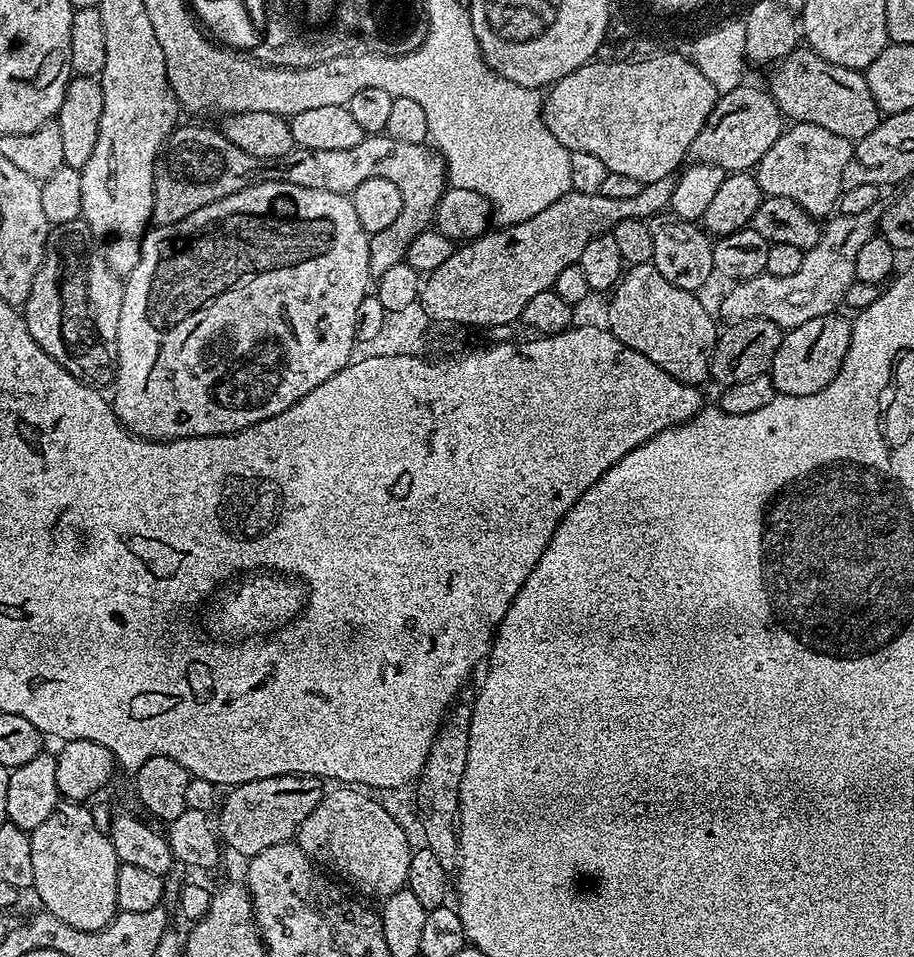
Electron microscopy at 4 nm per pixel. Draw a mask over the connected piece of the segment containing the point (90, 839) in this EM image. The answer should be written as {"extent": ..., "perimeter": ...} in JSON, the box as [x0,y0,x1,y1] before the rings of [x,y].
{"extent":[30,802,121,930],"perimeter":[[[61,802],[56,805],[54,814],[42,822],[30,833],[30,859],[34,865],[34,882],[32,888],[41,900],[43,911],[54,914],[54,918],[62,918],[66,926],[74,926],[74,930],[102,930],[112,921],[118,911],[116,907],[116,883],[121,862],[116,856],[109,833],[96,825],[92,812],[80,802]]]}

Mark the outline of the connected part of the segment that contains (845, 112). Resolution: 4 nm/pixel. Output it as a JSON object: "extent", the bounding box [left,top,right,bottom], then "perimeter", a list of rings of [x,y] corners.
{"extent":[770,47,882,141],"perimeter":[[[797,47],[775,65],[770,91],[780,107],[780,115],[798,124],[822,126],[850,141],[861,140],[878,126],[882,119],[880,107],[870,94],[863,71],[826,62],[811,48]]]}

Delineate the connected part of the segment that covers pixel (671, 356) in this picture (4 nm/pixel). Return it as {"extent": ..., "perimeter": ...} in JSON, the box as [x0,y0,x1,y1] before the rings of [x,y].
{"extent":[606,263,718,386],"perimeter":[[[651,263],[631,265],[620,277],[620,283],[611,289],[611,296],[612,301],[608,304],[606,327],[609,332],[614,334],[614,338],[618,338],[618,342],[630,346],[630,350],[638,350],[638,354],[650,358],[650,362],[654,362],[654,366],[666,370],[666,374],[678,378],[683,384],[700,386],[703,385],[704,379],[706,381],[709,379],[708,367],[716,345],[718,320],[713,313],[713,317],[708,313],[707,306],[699,300],[701,297],[697,293],[682,290],[678,286],[674,286],[674,282],[666,282],[666,278],[662,278],[662,274],[658,274],[656,265]]]}

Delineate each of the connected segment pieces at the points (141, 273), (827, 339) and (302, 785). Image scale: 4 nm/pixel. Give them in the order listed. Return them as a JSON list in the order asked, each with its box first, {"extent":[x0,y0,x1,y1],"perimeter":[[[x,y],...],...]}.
[{"extent":[110,180,370,442],"perimeter":[[[266,180],[262,184],[252,184],[249,188],[243,188],[238,194],[230,194],[230,198],[222,198],[210,206],[202,206],[202,210],[194,210],[194,214],[190,214],[178,222],[161,224],[144,233],[138,266],[134,266],[134,270],[127,273],[124,280],[122,314],[118,314],[116,379],[114,381],[114,387],[110,392],[112,409],[116,412],[120,423],[128,431],[135,434],[135,436],[139,436],[141,440],[154,440],[157,442],[194,438],[195,436],[230,436],[233,432],[241,432],[243,428],[254,426],[266,418],[274,418],[274,414],[282,414],[282,410],[290,410],[299,400],[306,398],[306,394],[310,394],[310,390],[314,390],[314,386],[322,386],[322,382],[326,382],[331,376],[341,372],[350,363],[353,359],[352,348],[354,349],[354,345],[356,344],[356,339],[354,338],[354,313],[356,313],[358,302],[362,302],[362,298],[369,295],[370,292],[370,273],[368,270],[370,266],[370,246],[368,245],[370,233],[364,229],[362,222],[358,222],[358,214],[354,214],[354,206],[351,199],[345,193],[343,196],[342,193],[331,192],[328,188],[331,187],[317,186],[307,188],[306,186],[294,186],[290,182],[282,182],[281,180]]]},{"extent":[770,312,852,395],"perimeter":[[[831,312],[822,318],[810,318],[810,322],[802,322],[802,326],[784,332],[782,342],[778,346],[778,354],[774,354],[774,362],[770,369],[772,385],[779,395],[818,394],[818,390],[834,382],[846,358],[846,350],[850,350],[852,333],[852,320],[840,315]]]},{"extent":[218,775,324,858],"perimeter":[[[298,775],[256,779],[235,785],[225,798],[220,812],[218,832],[221,841],[243,858],[257,856],[270,846],[289,843],[323,798],[324,788],[321,787],[323,785],[319,777]]]}]

